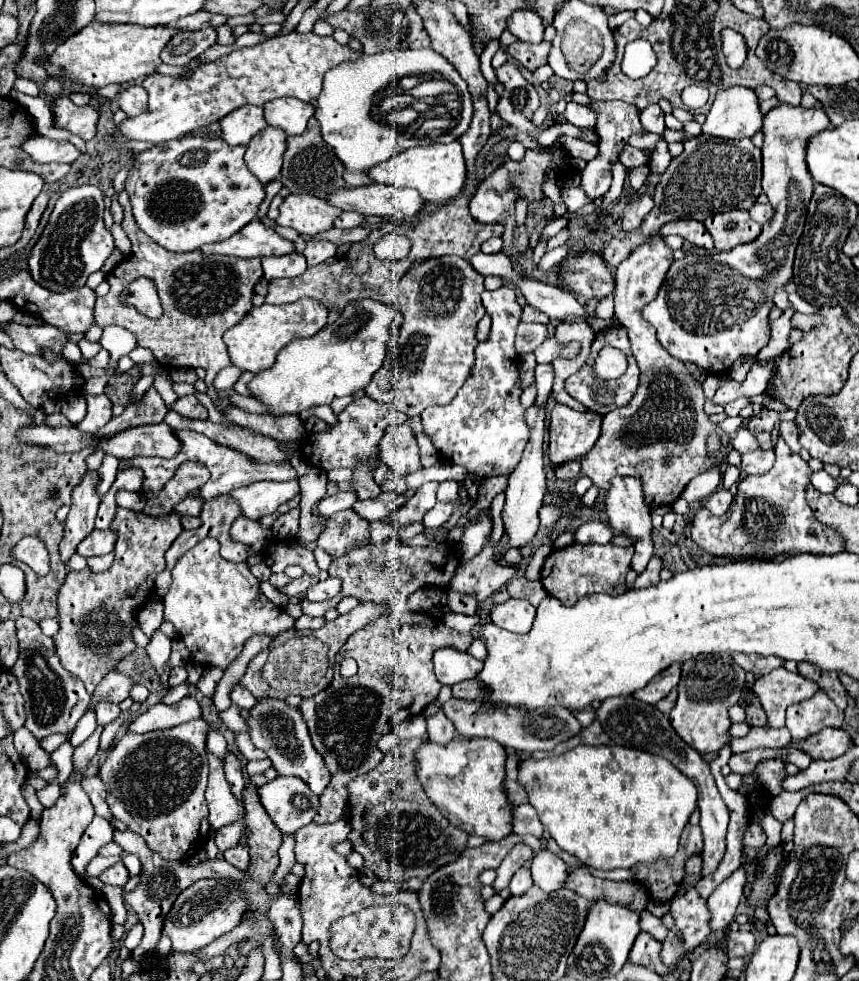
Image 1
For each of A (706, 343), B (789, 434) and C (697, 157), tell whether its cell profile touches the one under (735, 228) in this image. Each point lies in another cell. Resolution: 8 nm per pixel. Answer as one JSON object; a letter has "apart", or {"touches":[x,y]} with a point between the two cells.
{"A":{"touches":[742,243]},"B":"apart","C":{"touches":[725,211]}}

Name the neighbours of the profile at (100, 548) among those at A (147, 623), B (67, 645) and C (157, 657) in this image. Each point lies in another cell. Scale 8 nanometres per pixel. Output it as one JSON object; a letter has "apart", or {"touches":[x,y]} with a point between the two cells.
{"A":"apart","B":{"touches":[115,539]},"C":"apart"}

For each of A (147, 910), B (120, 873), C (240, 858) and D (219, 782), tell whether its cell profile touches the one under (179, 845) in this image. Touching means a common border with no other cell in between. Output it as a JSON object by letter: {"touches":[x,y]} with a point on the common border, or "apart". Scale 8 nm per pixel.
{"A":{"touches":[151,850]},"B":"apart","C":"apart","D":{"touches":[205,790]}}

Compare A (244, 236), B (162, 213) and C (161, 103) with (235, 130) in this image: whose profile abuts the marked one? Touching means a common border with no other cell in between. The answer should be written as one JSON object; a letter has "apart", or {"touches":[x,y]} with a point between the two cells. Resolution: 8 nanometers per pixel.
{"A":"apart","B":{"touches":[231,144]},"C":{"touches":[239,108]}}

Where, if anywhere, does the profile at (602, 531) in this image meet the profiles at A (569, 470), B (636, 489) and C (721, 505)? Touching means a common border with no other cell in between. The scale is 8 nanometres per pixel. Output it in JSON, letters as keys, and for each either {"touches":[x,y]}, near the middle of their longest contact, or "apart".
{"A":"apart","B":{"touches":[610,527]},"C":"apart"}

